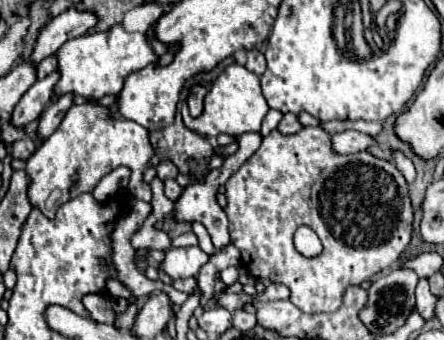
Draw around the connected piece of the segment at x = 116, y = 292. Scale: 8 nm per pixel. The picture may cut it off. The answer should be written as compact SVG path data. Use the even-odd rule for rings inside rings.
M109 279L107 281L107 289L111 297L128 298L129 305L136 303L136 298L117 279Z

